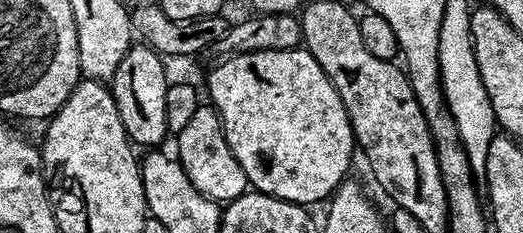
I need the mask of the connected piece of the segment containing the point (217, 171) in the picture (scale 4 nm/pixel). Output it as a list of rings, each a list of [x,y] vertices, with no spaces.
[[[199,104],[196,115],[192,115],[192,120],[186,124],[184,131],[176,134],[176,141],[176,159],[184,167],[192,187],[196,187],[200,195],[219,203],[229,203],[247,192],[244,167],[236,163],[236,155],[232,155],[232,147],[228,147],[220,115],[209,104]]]

